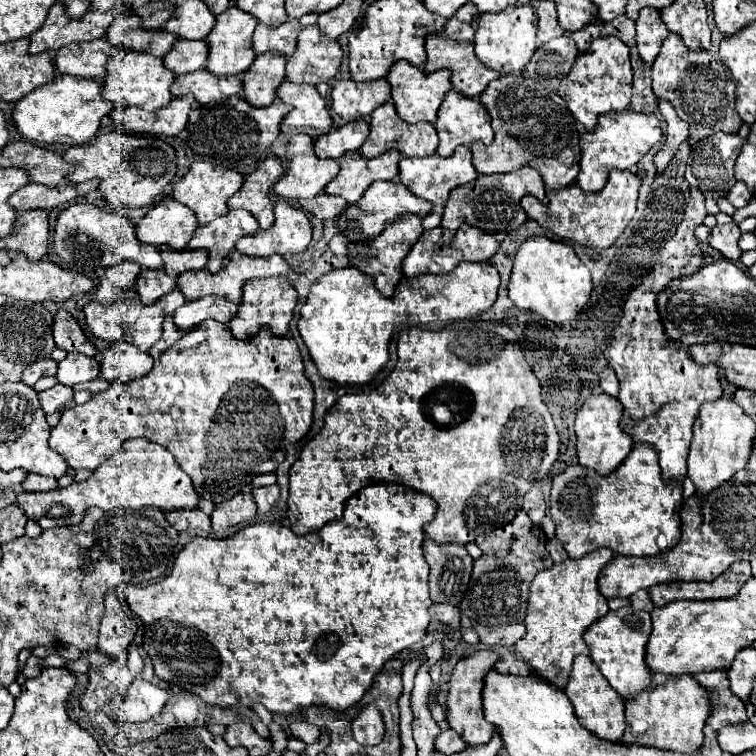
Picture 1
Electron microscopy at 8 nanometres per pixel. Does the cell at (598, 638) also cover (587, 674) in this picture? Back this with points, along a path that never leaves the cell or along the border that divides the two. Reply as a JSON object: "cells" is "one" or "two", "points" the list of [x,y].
{"cells":"two","points":[[589,655],[591,656],[592,664],[595,664],[596,668],[603,674],[604,680],[607,680],[608,684],[624,700]]}

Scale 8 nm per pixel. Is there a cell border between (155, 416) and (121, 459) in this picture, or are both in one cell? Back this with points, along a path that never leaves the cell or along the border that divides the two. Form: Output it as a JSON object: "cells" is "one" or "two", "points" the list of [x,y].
{"cells":"two","points":[[92,472],[103,461],[111,457],[125,441],[134,438],[147,438],[166,447],[175,456],[179,467],[191,478],[193,487],[197,492]]}

